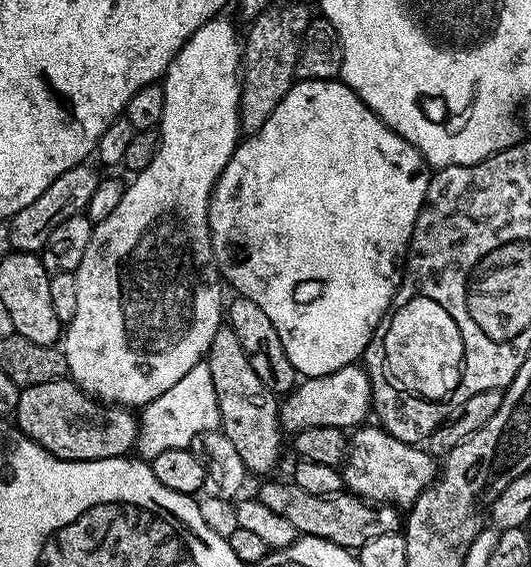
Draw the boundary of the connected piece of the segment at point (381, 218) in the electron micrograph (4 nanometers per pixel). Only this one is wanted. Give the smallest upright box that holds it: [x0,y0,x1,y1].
[209,79,430,378]

